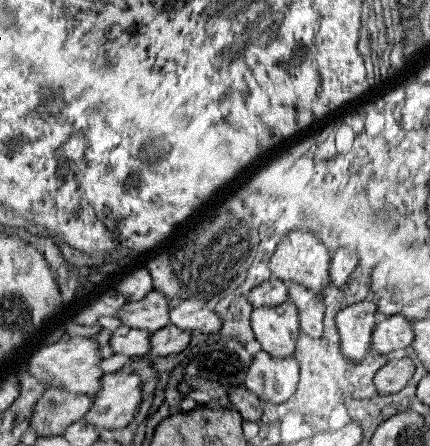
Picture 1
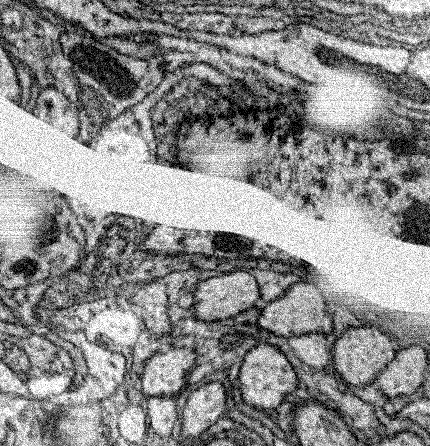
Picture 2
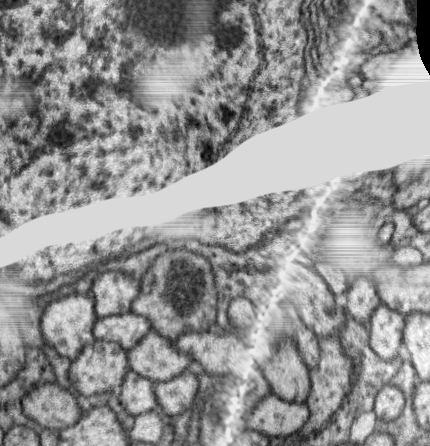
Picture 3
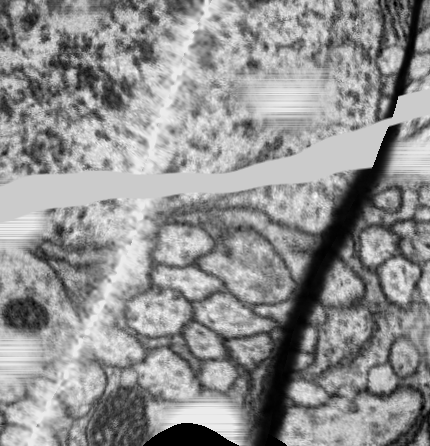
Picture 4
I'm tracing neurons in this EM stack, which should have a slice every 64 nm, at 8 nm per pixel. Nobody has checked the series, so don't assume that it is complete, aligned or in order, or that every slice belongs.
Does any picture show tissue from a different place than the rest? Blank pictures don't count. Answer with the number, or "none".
2

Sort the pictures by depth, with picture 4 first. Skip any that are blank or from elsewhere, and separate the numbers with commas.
4, 3, 1

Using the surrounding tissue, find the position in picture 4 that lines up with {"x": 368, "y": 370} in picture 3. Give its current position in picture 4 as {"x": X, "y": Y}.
{"x": 381, "y": 321}

